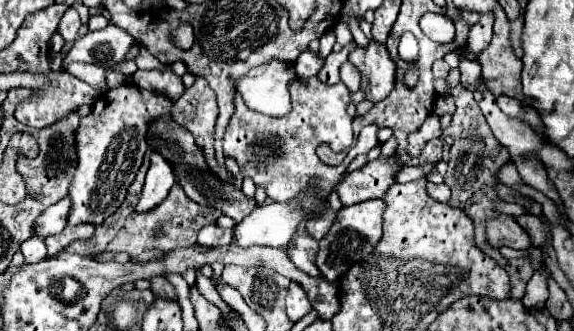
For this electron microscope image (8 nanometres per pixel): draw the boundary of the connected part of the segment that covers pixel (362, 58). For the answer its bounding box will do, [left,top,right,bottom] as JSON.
[349,42,395,104]

